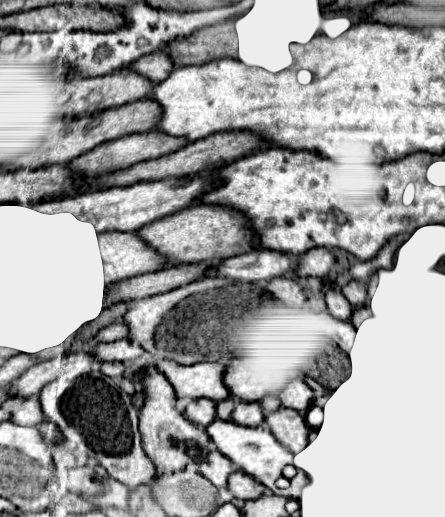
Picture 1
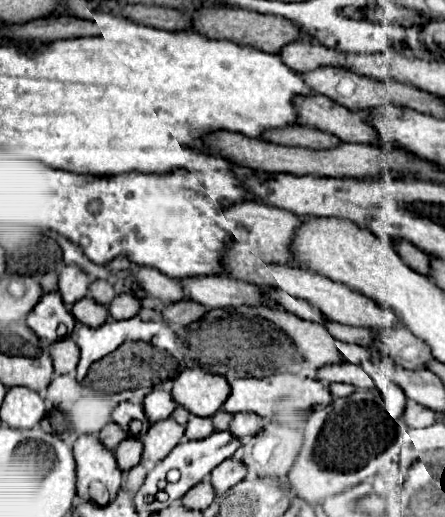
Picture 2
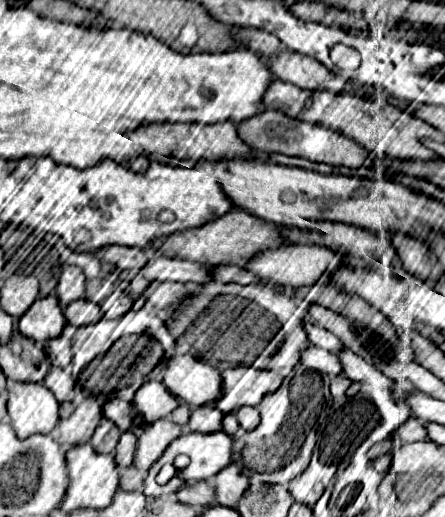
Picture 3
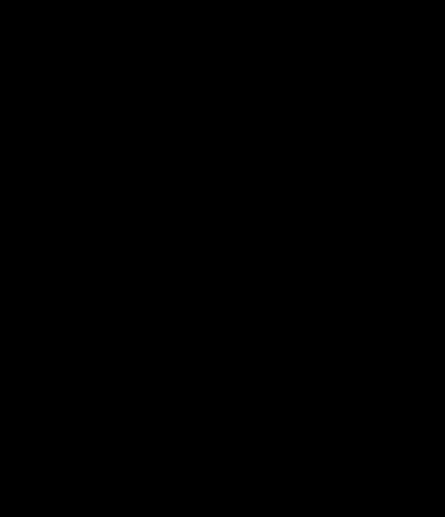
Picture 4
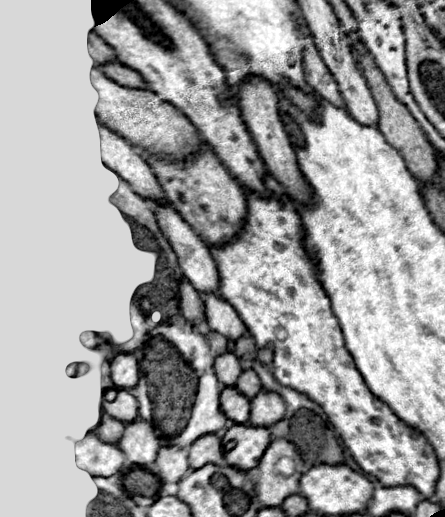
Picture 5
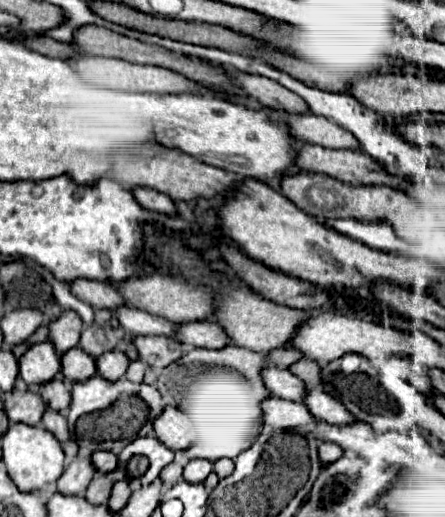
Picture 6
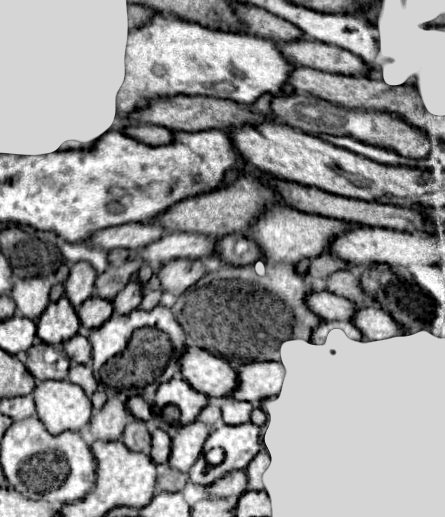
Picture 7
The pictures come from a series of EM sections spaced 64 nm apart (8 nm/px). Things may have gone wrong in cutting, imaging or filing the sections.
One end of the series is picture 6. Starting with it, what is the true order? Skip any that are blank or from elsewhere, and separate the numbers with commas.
6, 7, 3, 1, 2, 5

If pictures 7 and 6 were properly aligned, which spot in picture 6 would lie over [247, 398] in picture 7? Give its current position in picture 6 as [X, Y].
[208, 457]

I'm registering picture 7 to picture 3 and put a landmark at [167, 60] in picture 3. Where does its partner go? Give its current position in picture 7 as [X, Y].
[194, 40]

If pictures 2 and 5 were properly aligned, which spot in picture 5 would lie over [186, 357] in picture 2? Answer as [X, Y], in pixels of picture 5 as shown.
[158, 328]

